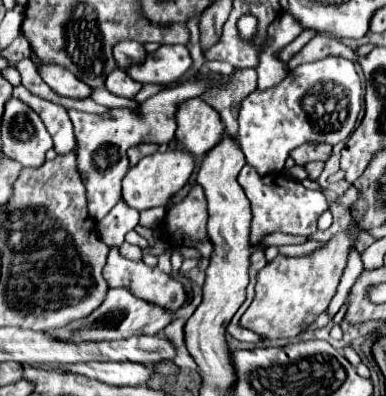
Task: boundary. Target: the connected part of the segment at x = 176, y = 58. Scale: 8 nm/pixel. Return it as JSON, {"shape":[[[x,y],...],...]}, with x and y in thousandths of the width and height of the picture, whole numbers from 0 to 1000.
{"shape":[[[415,116],[399,136],[383,136],[368,167],[342,167],[332,187],[368,212],[430,212],[466,202],[492,167],[497,146],[482,116]]]}

